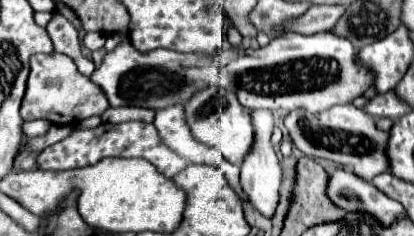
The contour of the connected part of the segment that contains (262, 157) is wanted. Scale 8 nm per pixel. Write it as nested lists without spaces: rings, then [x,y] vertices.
[[[255,110],[251,112],[251,118],[255,126],[255,146],[241,164],[241,190],[259,214],[263,214],[265,218],[273,218],[279,204],[279,186],[281,186],[281,166],[273,146],[269,144],[273,130],[273,114],[269,110]]]

